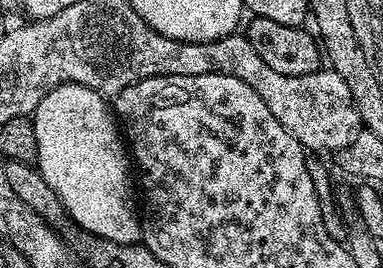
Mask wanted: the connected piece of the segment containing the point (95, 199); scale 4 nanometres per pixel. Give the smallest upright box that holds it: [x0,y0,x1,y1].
[31,85,143,245]

